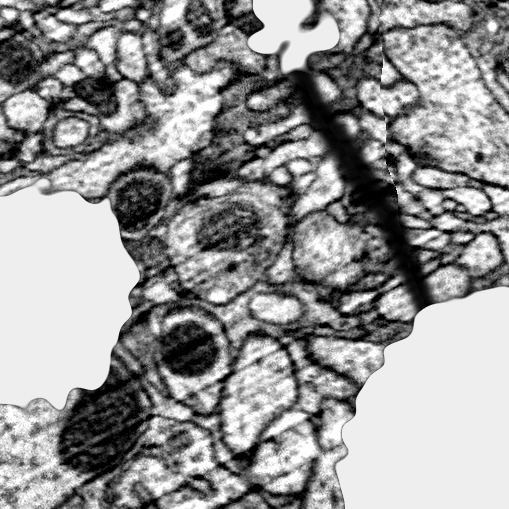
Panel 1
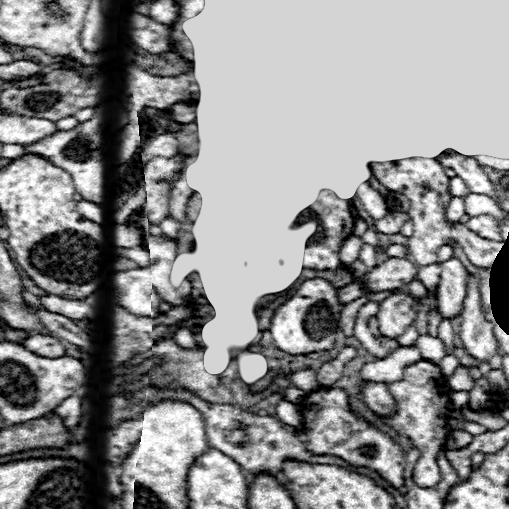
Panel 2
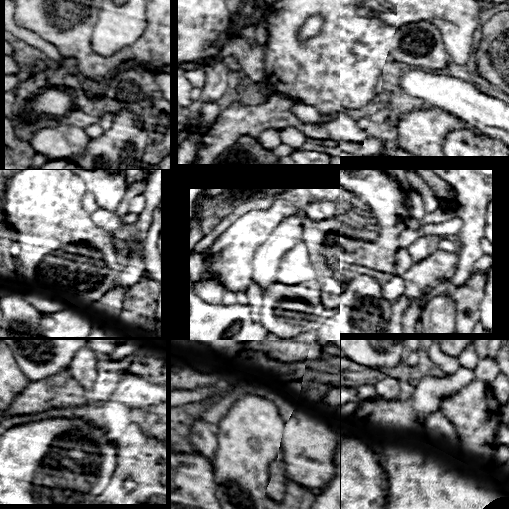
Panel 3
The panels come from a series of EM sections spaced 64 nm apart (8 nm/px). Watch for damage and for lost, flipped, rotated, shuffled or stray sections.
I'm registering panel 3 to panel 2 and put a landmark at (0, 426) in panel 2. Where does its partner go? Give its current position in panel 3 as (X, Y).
(19, 379)

